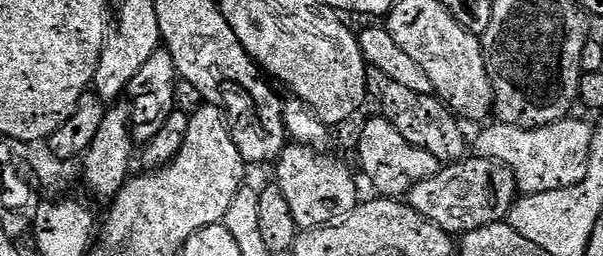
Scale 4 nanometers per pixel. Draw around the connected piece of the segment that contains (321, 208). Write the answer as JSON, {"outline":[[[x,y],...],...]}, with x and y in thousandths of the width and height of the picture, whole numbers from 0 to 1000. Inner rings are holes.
{"outline":[[[479,563],[456,637],[456,719],[469,766],[476,766],[489,875],[499,898],[519,898],[524,883],[547,883],[551,867],[562,867],[595,797],[592,711],[577,641],[532,598],[539,594],[516,570]]]}

